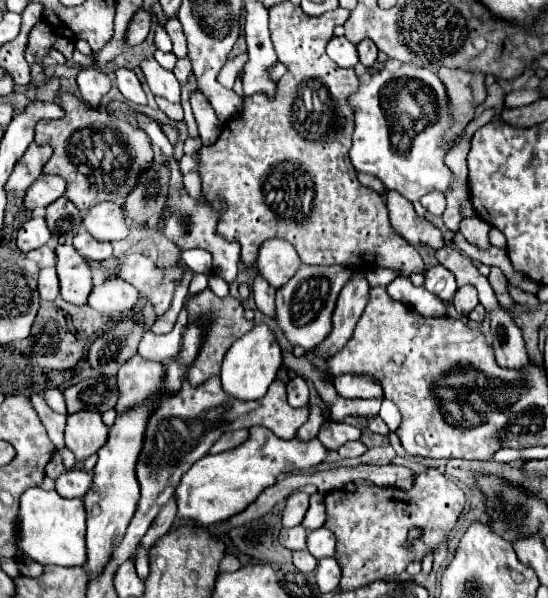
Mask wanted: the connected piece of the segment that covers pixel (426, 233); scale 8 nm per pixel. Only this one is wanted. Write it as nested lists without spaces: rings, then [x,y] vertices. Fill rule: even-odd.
[[[387,191],[385,197],[391,225],[401,237],[405,237],[411,245],[429,245],[433,249],[441,249],[445,245],[441,231],[425,217],[415,215],[411,201],[403,199],[397,191]]]

